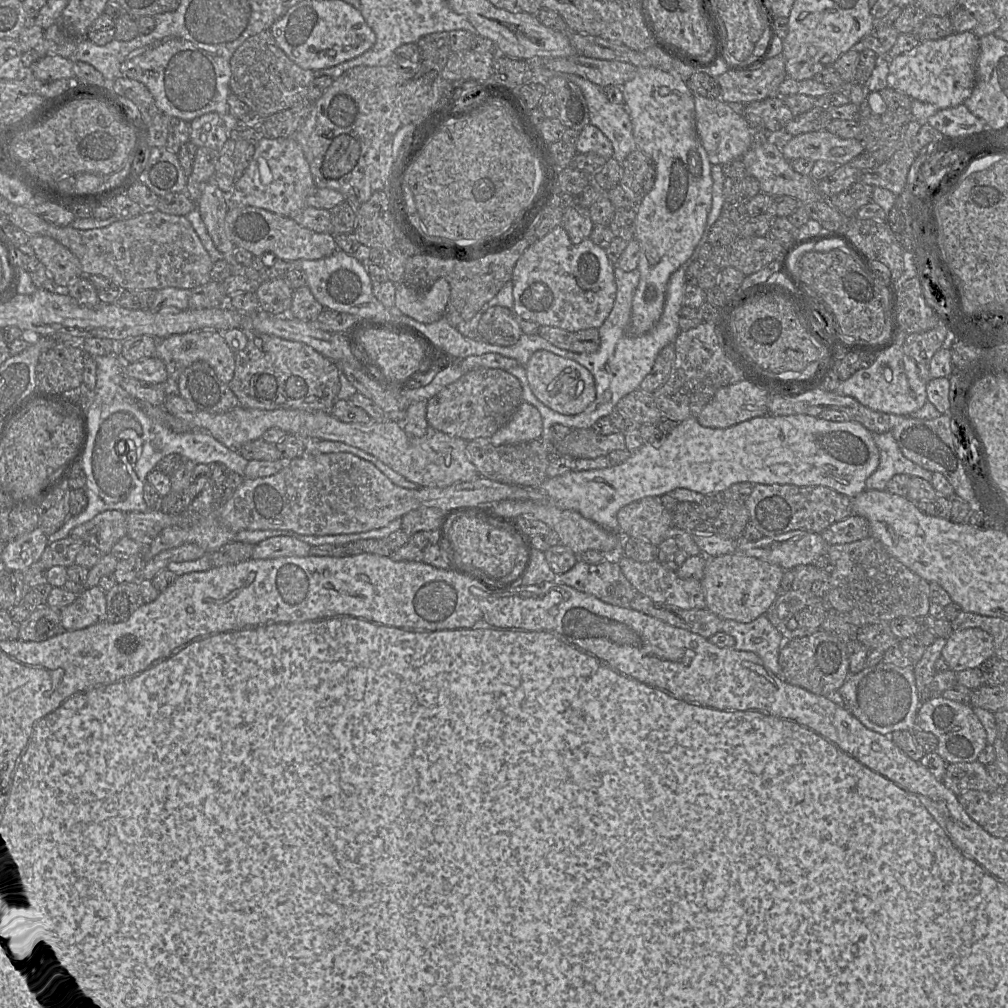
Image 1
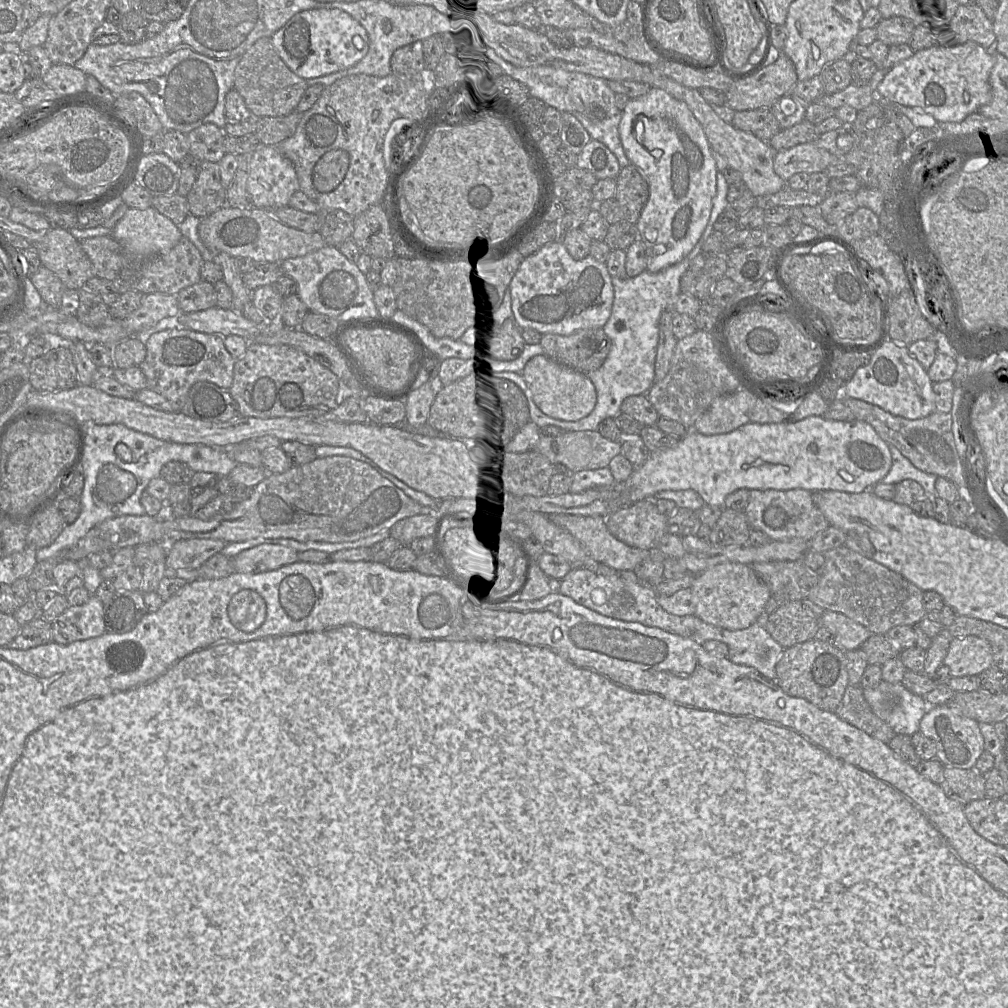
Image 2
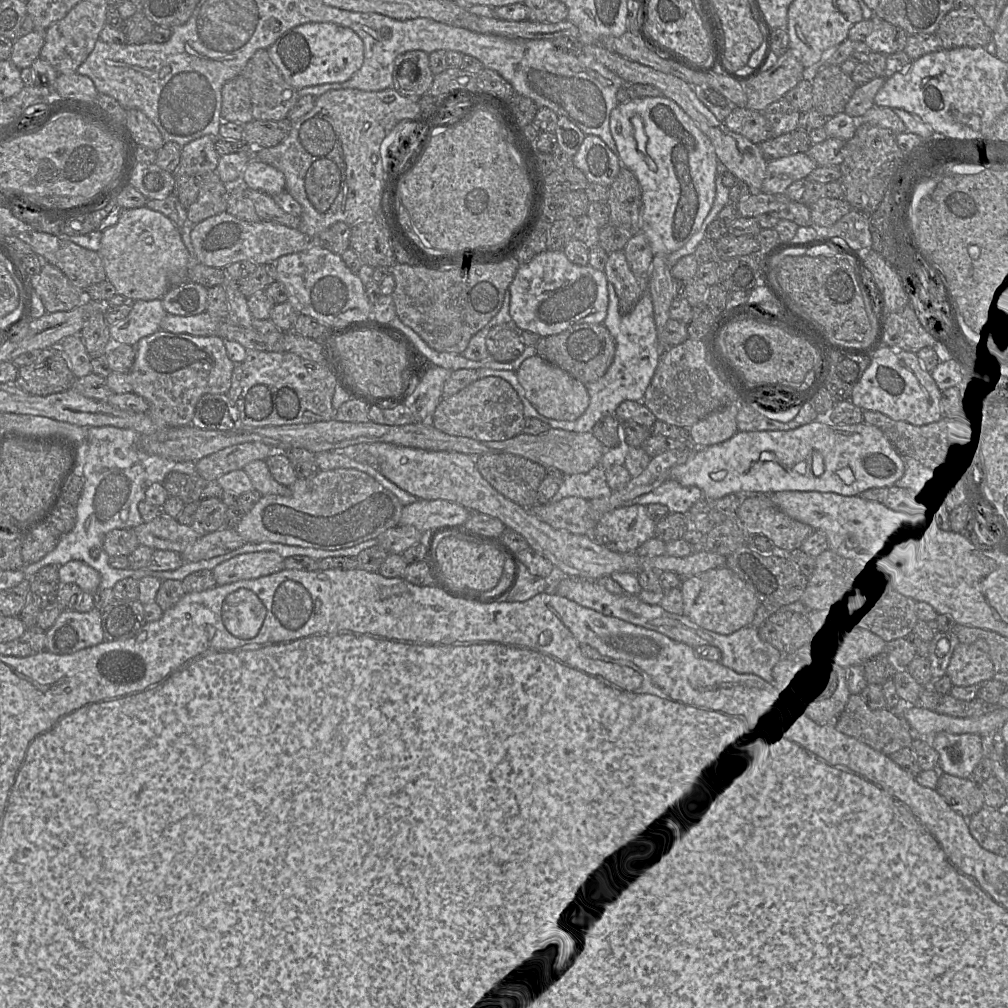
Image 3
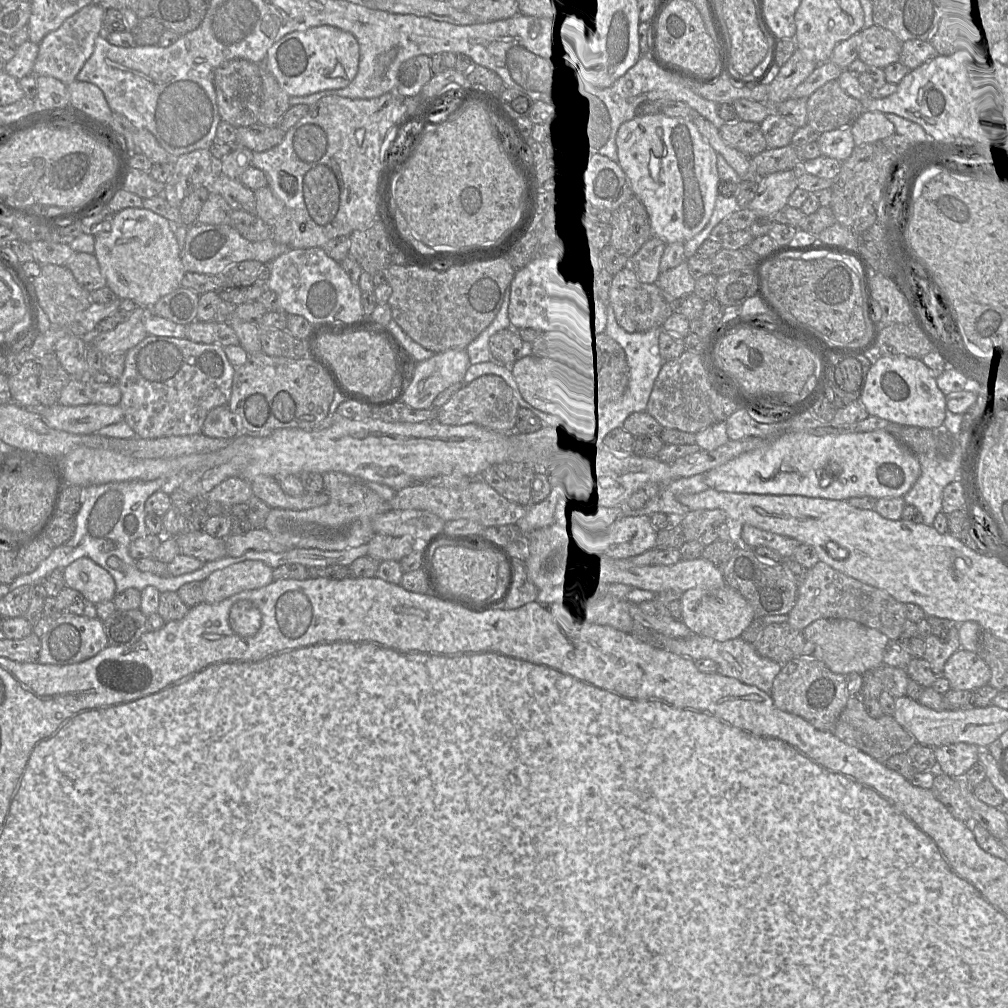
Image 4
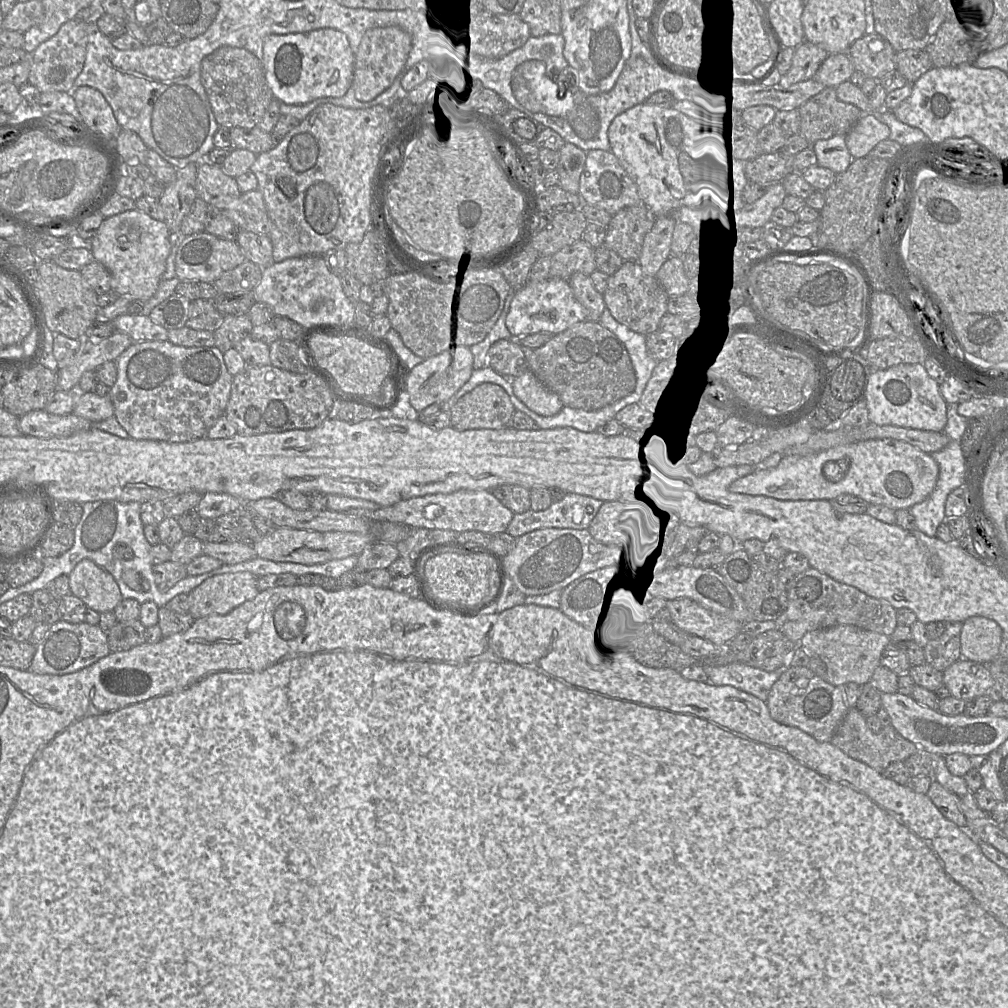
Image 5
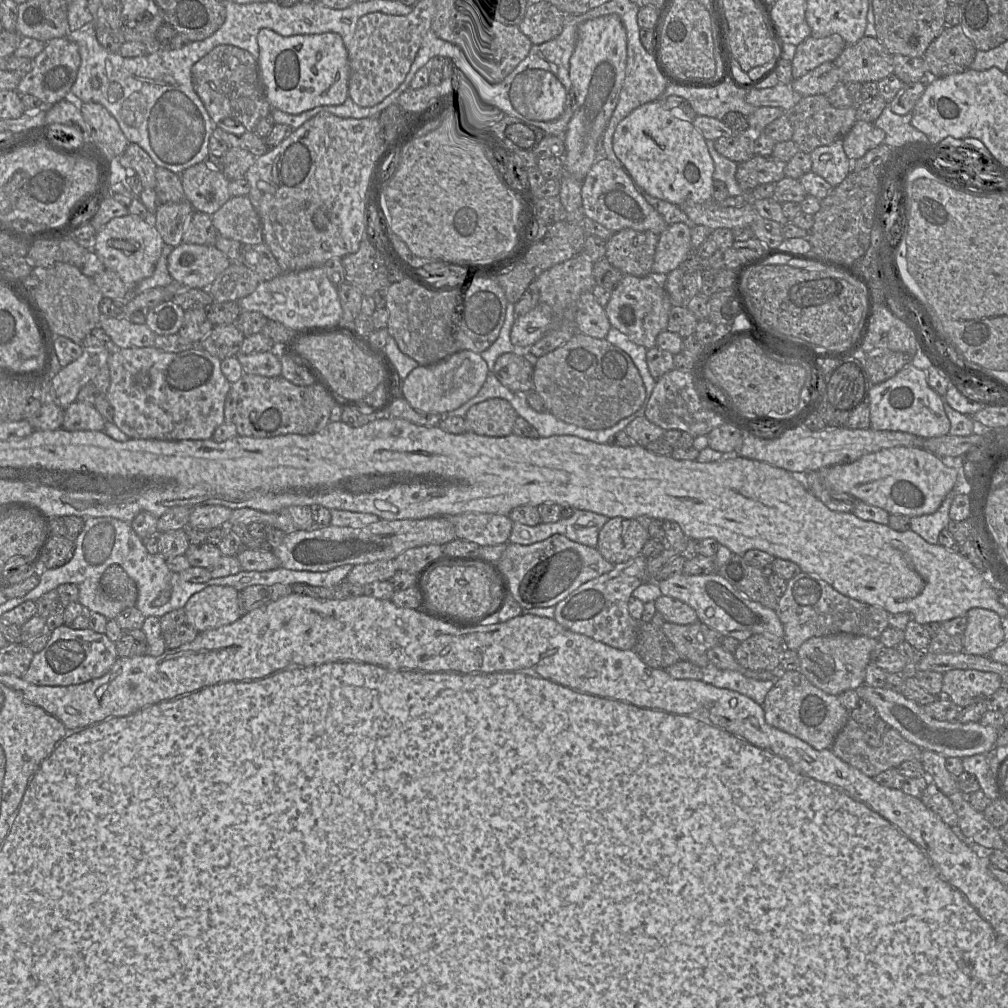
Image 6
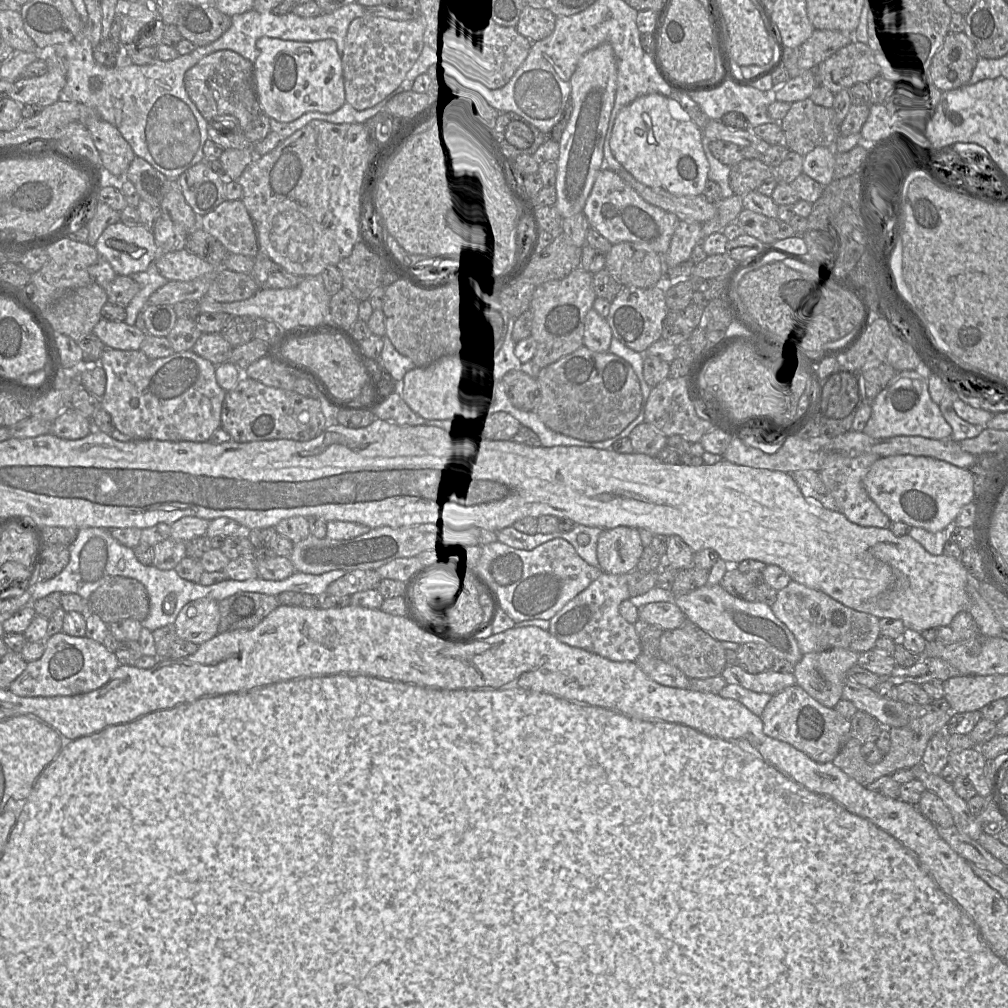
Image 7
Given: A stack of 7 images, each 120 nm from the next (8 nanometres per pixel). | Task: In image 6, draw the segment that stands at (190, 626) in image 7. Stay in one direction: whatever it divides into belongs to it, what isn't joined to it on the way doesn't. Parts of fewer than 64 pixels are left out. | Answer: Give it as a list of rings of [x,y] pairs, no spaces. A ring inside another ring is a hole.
[[[209,585],[193,594],[184,610],[186,623],[198,633],[232,624],[242,616],[239,591],[223,585]]]

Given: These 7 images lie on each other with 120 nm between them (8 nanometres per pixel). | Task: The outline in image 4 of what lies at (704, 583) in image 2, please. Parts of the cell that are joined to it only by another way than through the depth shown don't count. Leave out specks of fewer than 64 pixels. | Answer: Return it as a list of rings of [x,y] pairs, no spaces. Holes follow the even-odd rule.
[[[729,585],[719,589],[693,588],[684,591],[680,597],[681,621],[692,633],[717,641],[727,641],[741,636],[742,632],[756,618],[752,606]]]

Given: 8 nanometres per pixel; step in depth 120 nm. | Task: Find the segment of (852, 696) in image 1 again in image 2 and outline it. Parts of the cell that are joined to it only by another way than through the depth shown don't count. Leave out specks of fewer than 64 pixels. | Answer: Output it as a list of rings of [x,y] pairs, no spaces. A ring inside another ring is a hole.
[[[880,681],[874,688],[864,688],[863,695],[873,713],[896,734],[913,735],[928,709],[922,696],[910,692],[902,682]]]

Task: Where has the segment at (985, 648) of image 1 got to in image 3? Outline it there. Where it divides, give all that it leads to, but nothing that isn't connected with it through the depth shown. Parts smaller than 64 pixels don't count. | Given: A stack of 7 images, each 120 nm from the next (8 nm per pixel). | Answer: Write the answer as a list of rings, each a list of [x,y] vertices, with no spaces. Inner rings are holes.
[[[959,642],[951,655],[946,674],[955,686],[977,685],[993,678],[993,663],[980,648]]]

